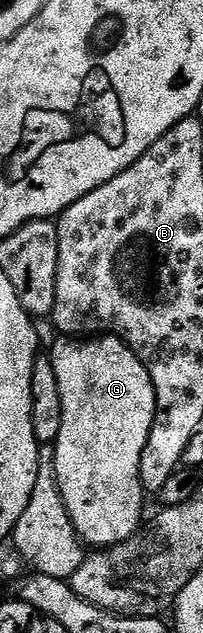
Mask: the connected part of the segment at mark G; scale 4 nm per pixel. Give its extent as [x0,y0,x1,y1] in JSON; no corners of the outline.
[50,338,156,547]

